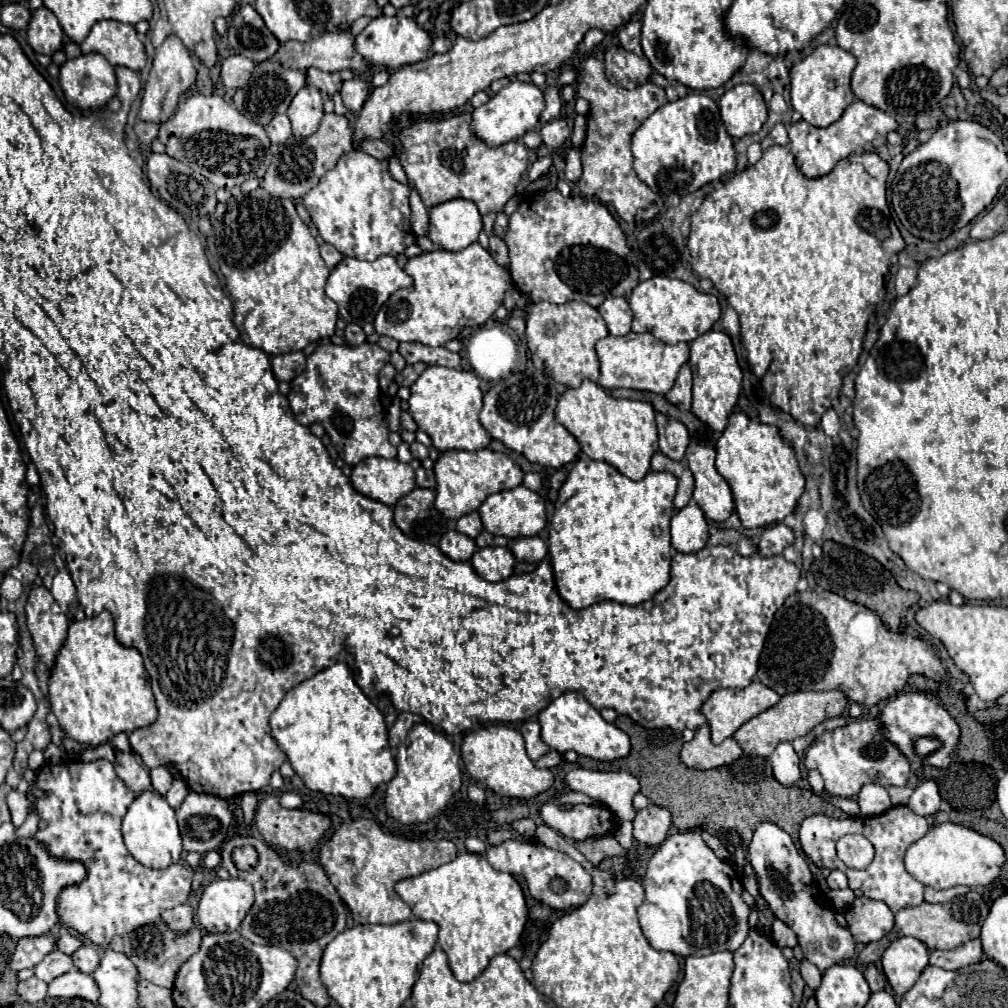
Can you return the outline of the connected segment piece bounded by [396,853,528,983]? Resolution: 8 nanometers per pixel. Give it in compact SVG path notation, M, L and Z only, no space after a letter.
M460 853L452 863L402 879L396 893L418 919L434 921L440 927L438 945L448 955L456 979L464 983L474 981L492 957L517 946L528 921L528 905L520 883L510 873L496 871L478 853Z

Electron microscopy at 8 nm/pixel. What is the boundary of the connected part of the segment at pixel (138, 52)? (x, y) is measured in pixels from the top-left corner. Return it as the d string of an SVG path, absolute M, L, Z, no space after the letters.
M120 21L96 23L80 45L80 49L84 55L104 55L114 67L128 67L140 71L146 65L144 45L138 41L136 29Z

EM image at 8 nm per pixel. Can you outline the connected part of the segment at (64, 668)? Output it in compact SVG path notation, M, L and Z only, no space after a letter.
M102 611L100 615L86 621L74 619L70 623L66 643L56 657L54 669L48 679L48 701L64 733L86 747L98 747L102 743L108 743L114 735L122 731L132 733L134 729L148 727L158 719L158 709L148 681L148 673L144 669L142 655L136 647L126 647L116 639L114 619L108 611Z

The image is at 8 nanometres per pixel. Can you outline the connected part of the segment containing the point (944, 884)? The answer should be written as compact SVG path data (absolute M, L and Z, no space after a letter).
M954 823L936 825L922 839L912 843L904 857L908 873L916 877L920 883L936 889L950 889L954 885L986 887L1000 877L1004 861L1006 861L1006 855L1000 843L968 827L954 825Z

